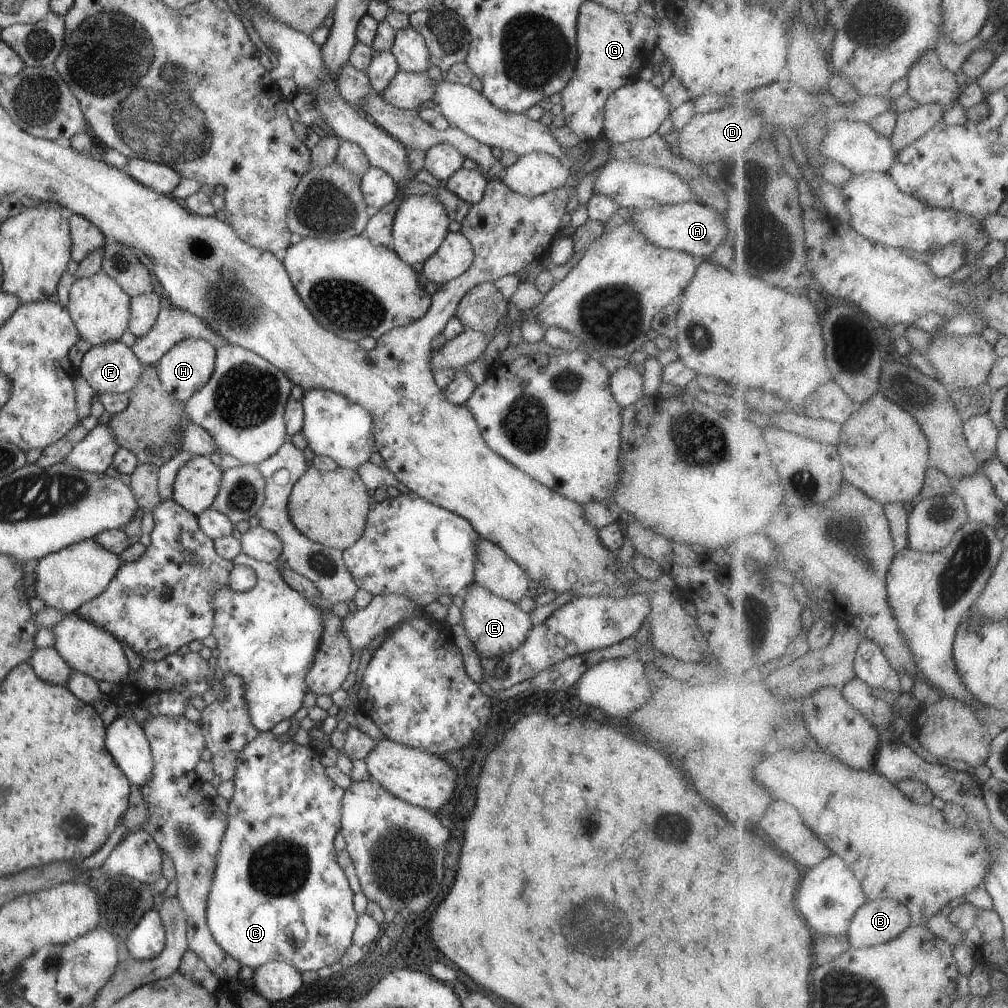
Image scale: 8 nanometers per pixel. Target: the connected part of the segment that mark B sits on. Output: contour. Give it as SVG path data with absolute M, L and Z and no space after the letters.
M880 899L862 906L848 936L856 949L876 947L899 938L912 926L908 906L895 899Z

